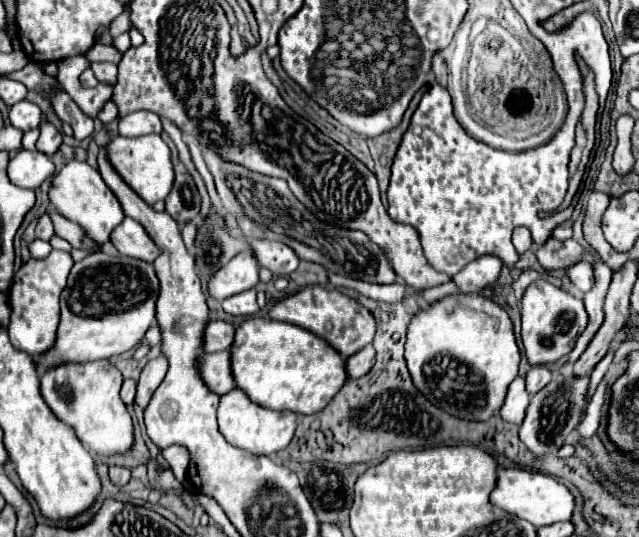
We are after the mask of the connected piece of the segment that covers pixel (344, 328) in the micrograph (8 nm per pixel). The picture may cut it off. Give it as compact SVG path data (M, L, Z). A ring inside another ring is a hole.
M308 285L302 291L278 301L268 315L276 321L286 321L312 331L314 335L326 339L344 357L350 357L358 353L362 347L366 347L368 343L372 343L376 333L374 315L362 303L340 293L338 289L324 289L320 285Z

